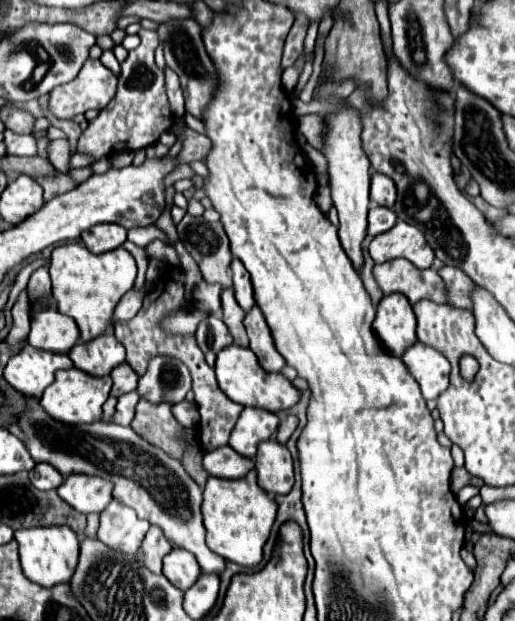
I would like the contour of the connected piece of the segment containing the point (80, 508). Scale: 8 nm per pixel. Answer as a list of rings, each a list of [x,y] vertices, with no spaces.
[[[69,474],[65,482],[57,488],[57,494],[81,514],[91,514],[91,512],[99,514],[113,498],[111,490],[113,484],[109,484],[107,478]]]

